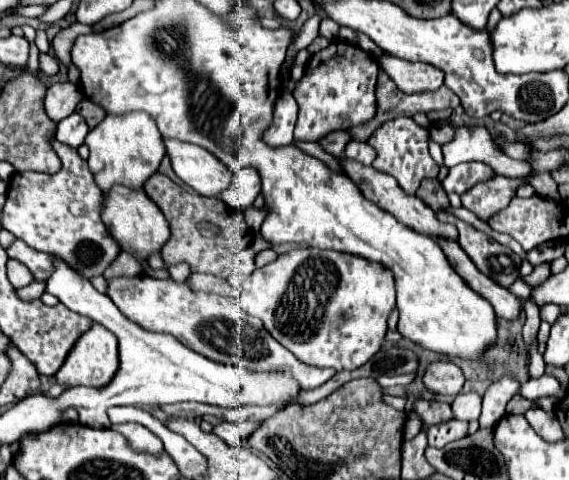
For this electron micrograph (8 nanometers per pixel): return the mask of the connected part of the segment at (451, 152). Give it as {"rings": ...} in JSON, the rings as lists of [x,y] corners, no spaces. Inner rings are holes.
{"rings":[[[453,125],[453,139],[443,143],[445,165],[453,167],[467,161],[491,163],[499,175],[509,177],[529,177],[531,167],[525,161],[515,161],[501,153],[491,139],[491,133],[485,127],[457,127]]]}

